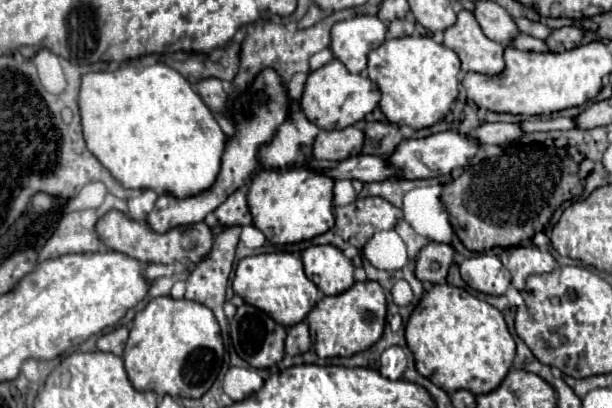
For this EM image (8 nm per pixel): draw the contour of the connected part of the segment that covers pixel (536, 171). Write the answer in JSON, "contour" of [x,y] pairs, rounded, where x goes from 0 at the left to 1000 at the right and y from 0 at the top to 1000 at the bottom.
{"contour":[[[859,326],[856,341],[830,350],[824,380],[784,395],[748,439],[725,453],[722,498],[739,532],[742,571],[765,615],[837,605],[886,566],[902,522],[928,488],[951,473],[944,400],[922,360],[905,360],[902,326]]]}

